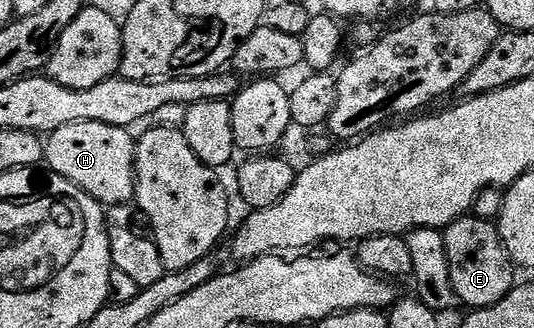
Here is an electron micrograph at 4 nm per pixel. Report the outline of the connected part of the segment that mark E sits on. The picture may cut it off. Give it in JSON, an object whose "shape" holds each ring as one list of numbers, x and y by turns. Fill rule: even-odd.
{"shape":[[474,215,460,217,459,220,448,225,442,230,445,239,445,255,449,257,449,279,453,283,453,291,460,302,464,301,468,310,484,309,493,307,505,299,517,284,516,266,511,263,511,256,507,254,507,248,503,246,503,241,499,237,499,230,490,220,483,220]]}

